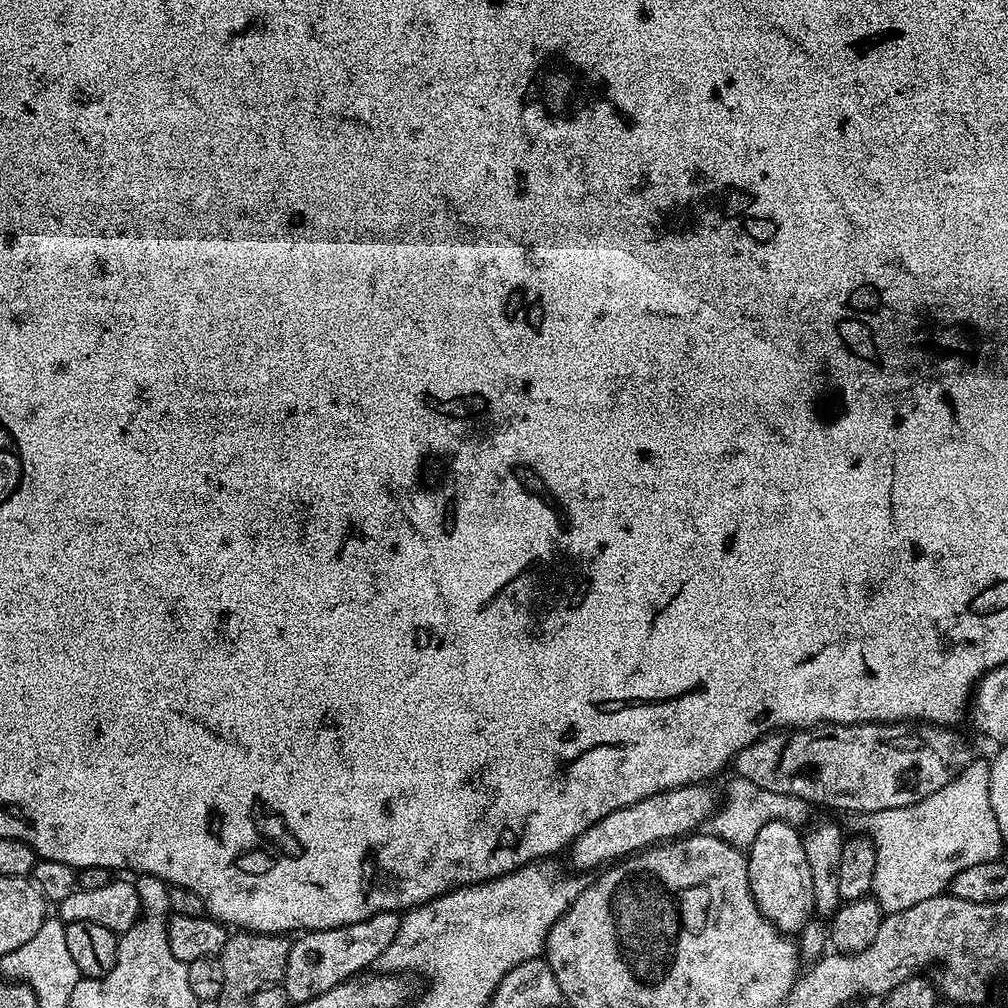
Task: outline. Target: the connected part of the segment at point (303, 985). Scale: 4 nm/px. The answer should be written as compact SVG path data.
M383 912L346 927L307 932L297 937L291 943L282 981L289 1001L298 1006L310 998L318 998L318 994L326 994L326 990L334 990L334 986L354 976L367 973L375 965L382 950L394 942L394 934L398 934L400 922L401 917L397 913Z

